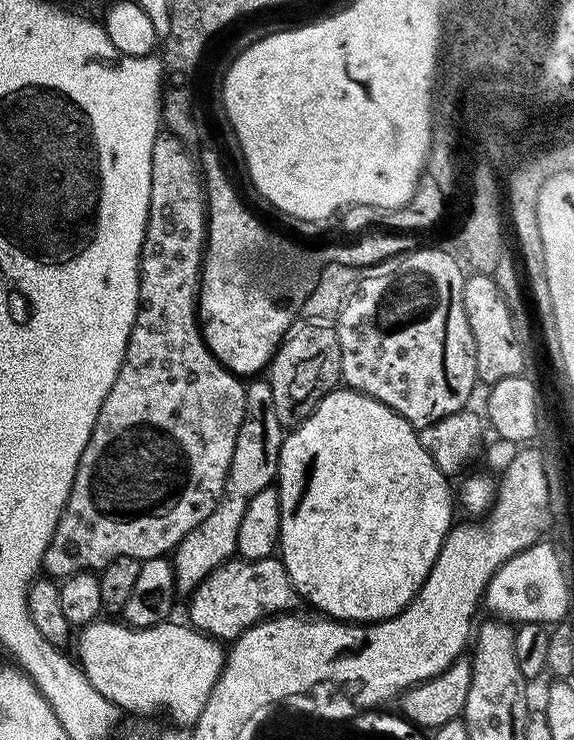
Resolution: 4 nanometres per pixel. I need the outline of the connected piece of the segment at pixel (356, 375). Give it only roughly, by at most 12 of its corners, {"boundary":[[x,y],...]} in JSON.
{"boundary":[[465,269],[365,275],[334,320],[343,383],[417,430],[478,388]]}

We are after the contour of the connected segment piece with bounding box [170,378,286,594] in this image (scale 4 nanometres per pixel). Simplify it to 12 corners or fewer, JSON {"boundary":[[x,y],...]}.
{"boundary":[[249,379],[222,498],[170,556],[193,592],[237,555],[246,506],[273,487],[286,432]]}

